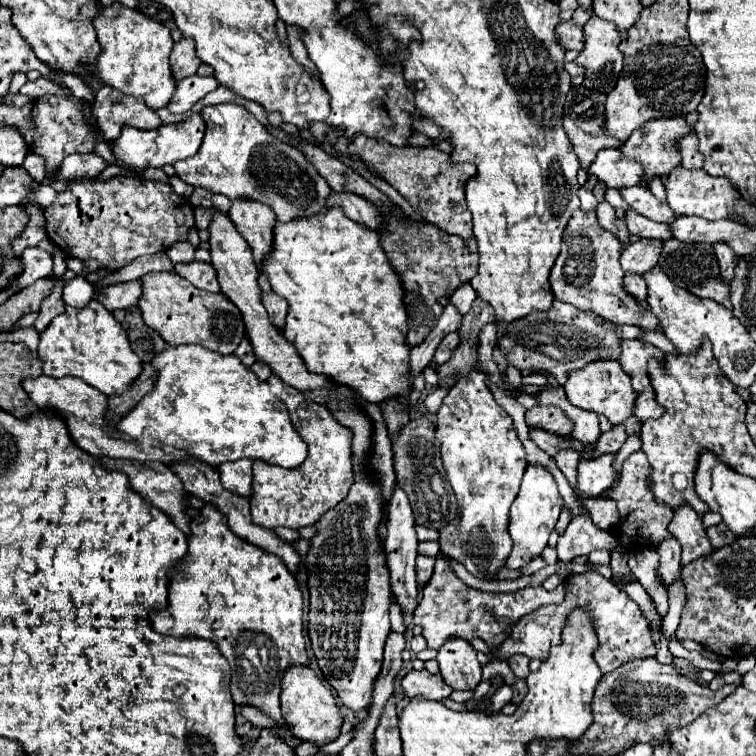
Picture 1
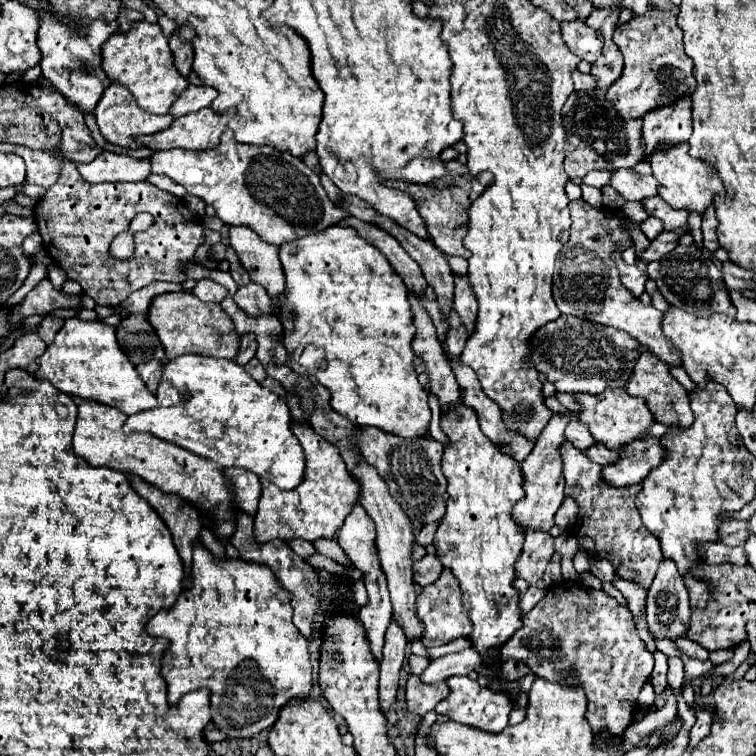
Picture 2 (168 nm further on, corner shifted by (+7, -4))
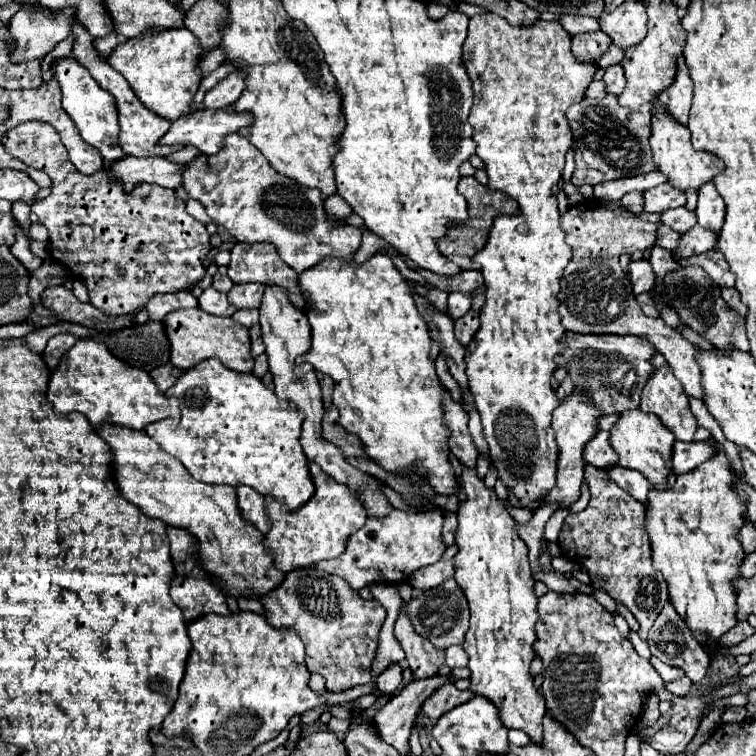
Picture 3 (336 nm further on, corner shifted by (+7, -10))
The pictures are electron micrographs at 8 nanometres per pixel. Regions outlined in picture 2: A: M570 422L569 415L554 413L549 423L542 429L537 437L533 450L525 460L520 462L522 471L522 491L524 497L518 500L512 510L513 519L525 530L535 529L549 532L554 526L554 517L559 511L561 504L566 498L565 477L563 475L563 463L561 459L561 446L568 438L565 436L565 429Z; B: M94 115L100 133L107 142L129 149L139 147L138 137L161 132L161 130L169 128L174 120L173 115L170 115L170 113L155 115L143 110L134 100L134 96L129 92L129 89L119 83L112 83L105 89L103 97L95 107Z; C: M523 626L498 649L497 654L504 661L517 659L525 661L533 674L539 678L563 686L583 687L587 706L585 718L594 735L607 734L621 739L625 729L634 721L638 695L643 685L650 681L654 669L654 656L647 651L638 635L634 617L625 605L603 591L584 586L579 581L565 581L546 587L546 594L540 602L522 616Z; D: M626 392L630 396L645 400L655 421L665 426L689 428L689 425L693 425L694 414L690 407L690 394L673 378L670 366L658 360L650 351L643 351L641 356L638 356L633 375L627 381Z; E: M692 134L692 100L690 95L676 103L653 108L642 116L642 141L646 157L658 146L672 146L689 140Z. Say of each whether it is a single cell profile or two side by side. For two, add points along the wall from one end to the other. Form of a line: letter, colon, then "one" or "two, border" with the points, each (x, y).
A: one
B: one
C: one
D: one
E: one

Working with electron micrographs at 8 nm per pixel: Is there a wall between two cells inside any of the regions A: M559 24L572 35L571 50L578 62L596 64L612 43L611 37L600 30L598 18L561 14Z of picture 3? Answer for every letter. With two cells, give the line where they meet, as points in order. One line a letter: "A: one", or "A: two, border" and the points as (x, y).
A: two, border (599, 30), (584, 31), (572, 35)

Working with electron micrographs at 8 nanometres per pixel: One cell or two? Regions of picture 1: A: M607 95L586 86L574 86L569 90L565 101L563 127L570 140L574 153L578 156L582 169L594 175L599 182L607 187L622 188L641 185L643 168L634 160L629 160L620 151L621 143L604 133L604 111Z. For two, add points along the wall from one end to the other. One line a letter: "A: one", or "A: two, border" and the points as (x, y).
A: two, border (618, 149), (615, 147), (603, 147), (595, 155), (587, 169)

